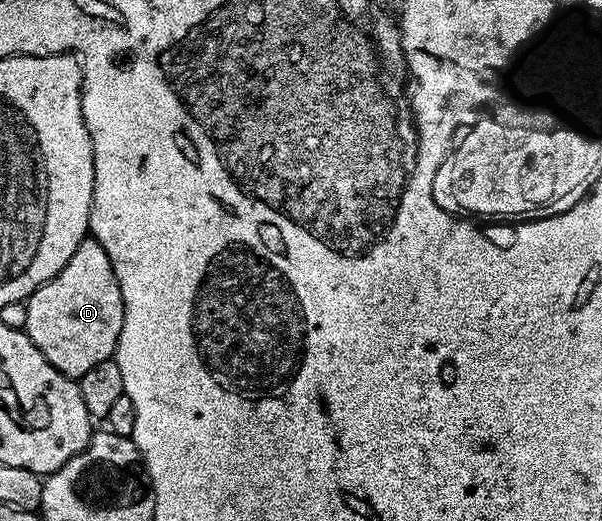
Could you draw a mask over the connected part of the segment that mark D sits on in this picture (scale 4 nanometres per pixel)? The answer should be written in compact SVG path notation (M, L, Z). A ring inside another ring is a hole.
M87 239L76 247L76 255L68 259L68 263L48 283L39 288L26 301L28 319L24 332L32 339L32 343L66 377L75 379L82 377L96 363L104 363L115 356L120 339L120 331L124 327L124 299L120 295L120 283L112 271L112 263L100 247L100 243Z

